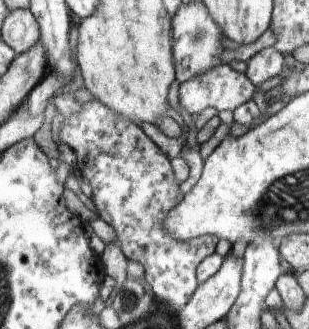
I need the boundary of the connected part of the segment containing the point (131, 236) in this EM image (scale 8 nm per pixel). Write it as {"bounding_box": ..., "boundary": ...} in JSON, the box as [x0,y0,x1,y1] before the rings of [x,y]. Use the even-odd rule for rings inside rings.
{"bounding_box":[60,100,220,312],"boundary":[[[99,100],[84,103],[79,113],[63,119],[60,141],[67,144],[76,155],[74,167],[90,182],[91,199],[100,217],[117,231],[121,249],[128,259],[133,259],[142,265],[145,281],[151,286],[152,293],[156,299],[159,299],[160,305],[179,312],[189,303],[200,286],[197,268],[205,258],[216,251],[220,242],[219,237],[201,235],[189,241],[180,241],[176,236],[169,235],[165,223],[168,222],[173,209],[181,205],[186,194],[181,193],[179,189],[181,181],[177,181],[175,177],[171,159],[141,127],[129,121],[127,117],[119,115],[117,111],[110,111],[109,107]]]}

